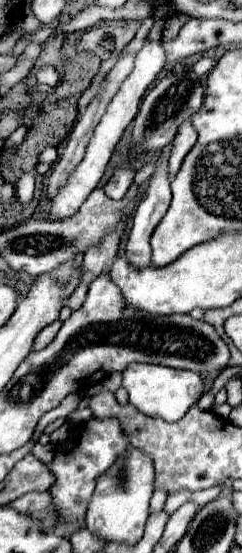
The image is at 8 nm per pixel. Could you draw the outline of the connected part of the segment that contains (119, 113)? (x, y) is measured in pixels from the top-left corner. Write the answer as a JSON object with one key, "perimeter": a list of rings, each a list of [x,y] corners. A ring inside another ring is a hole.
{"perimeter":[[[147,42],[141,48],[141,52],[137,54],[137,58],[135,58],[133,72],[125,78],[125,82],[121,84],[117,94],[107,104],[107,112],[99,120],[99,124],[95,126],[95,130],[91,134],[91,140],[87,144],[83,162],[79,162],[79,166],[75,168],[75,174],[71,174],[71,178],[67,178],[67,186],[61,186],[59,194],[55,194],[55,198],[49,198],[47,204],[41,208],[41,218],[45,218],[45,220],[63,220],[63,218],[71,218],[71,214],[75,214],[75,210],[79,210],[79,206],[87,200],[87,194],[91,194],[91,190],[103,178],[107,162],[109,162],[117,142],[121,140],[121,136],[123,136],[125,128],[129,126],[129,122],[135,118],[143,94],[147,92],[149,84],[155,80],[155,76],[161,72],[163,66],[165,66],[165,52],[163,52],[161,44],[159,42]]]}

